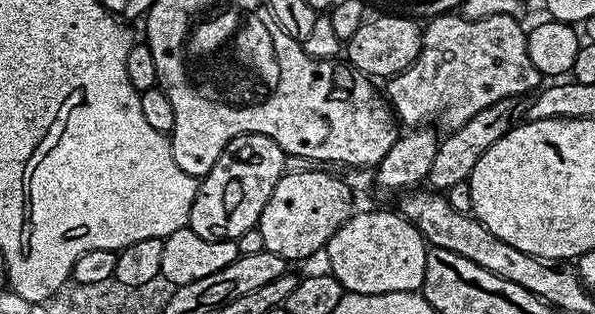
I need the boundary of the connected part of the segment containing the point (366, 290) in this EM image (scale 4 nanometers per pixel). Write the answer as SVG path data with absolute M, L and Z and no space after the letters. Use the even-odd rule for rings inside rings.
M355 211L326 244L324 257L330 263L328 271L347 293L371 296L421 289L428 251L426 239L412 221L394 212Z

